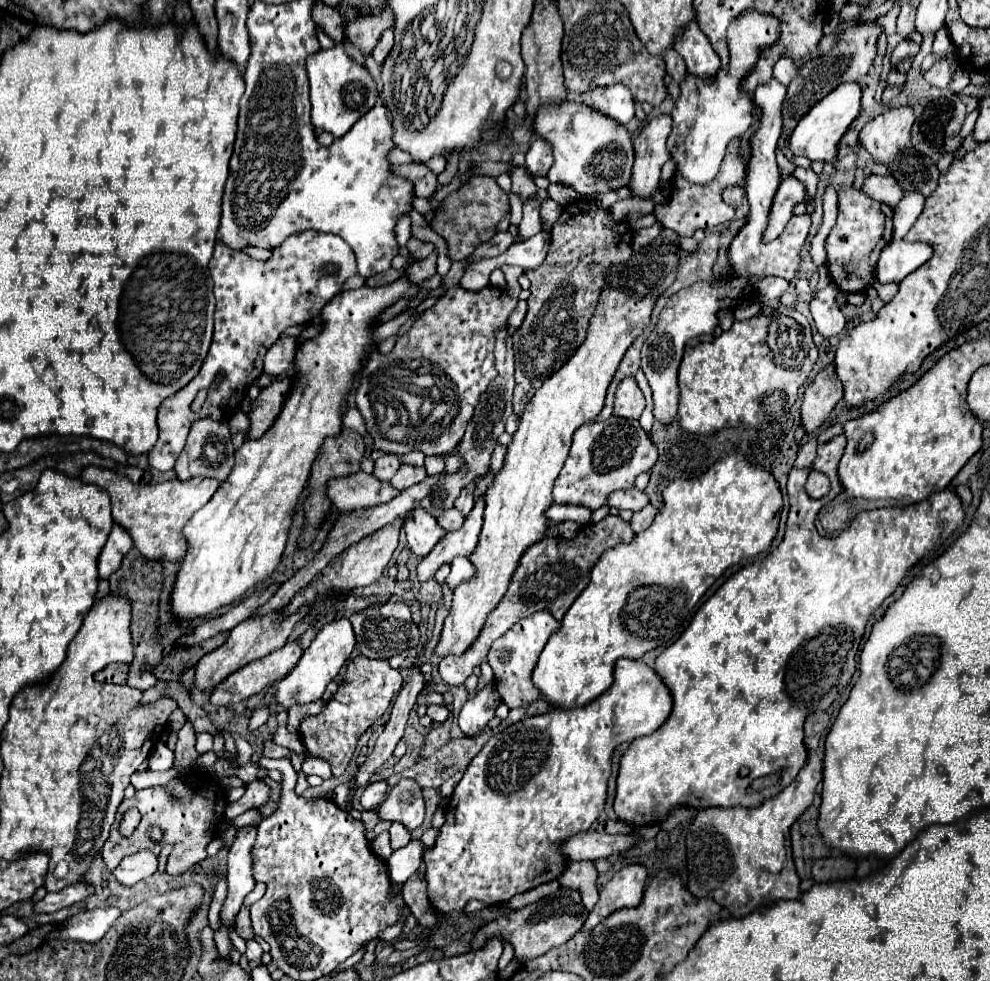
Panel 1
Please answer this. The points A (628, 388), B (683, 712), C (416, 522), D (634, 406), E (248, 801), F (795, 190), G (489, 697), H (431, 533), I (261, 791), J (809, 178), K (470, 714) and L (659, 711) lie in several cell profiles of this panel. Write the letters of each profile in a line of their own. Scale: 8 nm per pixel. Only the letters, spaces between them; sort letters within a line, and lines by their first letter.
A D
B
C H
E I
F
G K
J
L

